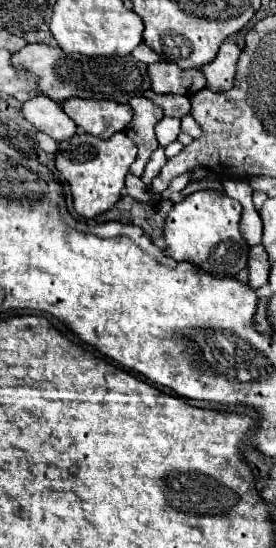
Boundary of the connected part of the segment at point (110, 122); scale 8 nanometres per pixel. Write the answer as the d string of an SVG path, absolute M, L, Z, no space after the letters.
M68 98L66 102L62 102L62 108L78 128L104 140L108 140L116 132L122 132L132 120L132 110L128 104L116 104L110 100Z

